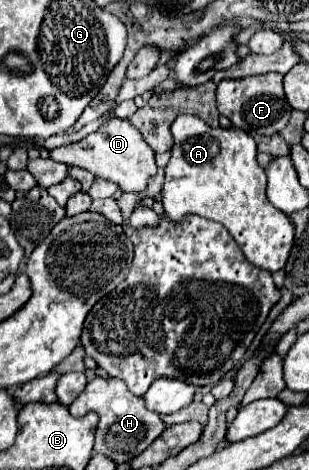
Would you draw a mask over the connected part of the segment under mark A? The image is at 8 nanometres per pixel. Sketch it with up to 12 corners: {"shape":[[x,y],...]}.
{"shape":[[173,123],[165,217],[217,221],[281,271],[293,223],[265,195],[253,137]]}

